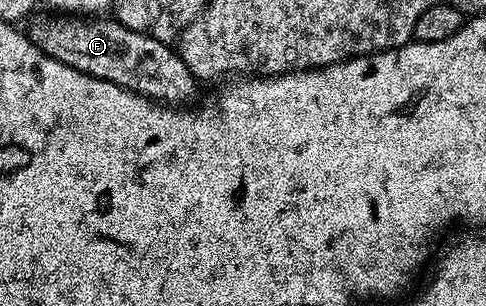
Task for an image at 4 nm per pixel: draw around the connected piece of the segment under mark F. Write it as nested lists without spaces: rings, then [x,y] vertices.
[[[54,16],[51,22],[42,26],[36,41],[49,58],[60,60],[82,74],[91,74],[108,80],[125,90],[134,90],[163,104],[186,104],[200,89],[188,64],[178,54],[173,45],[156,40],[147,34],[132,32],[132,28],[122,25],[109,17],[98,16],[93,20],[83,20],[78,16]]]

